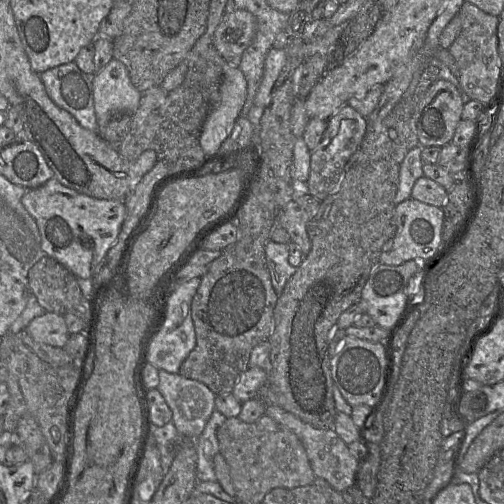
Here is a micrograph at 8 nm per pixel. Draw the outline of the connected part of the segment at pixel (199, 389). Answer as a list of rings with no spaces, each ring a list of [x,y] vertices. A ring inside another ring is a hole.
[[[158,370],[158,391],[172,411],[172,422],[183,438],[197,439],[216,409],[216,394],[204,383],[179,373]]]

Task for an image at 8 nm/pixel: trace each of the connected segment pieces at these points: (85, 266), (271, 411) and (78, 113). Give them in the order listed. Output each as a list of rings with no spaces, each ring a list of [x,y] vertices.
[[[52,178],[38,188],[29,189],[21,202],[34,218],[41,236],[41,248],[76,277],[88,279],[97,272],[108,250],[117,239],[126,216],[124,200],[99,199],[77,192]]]
[[[268,405],[265,414],[291,430],[302,442],[314,475],[325,479],[335,490],[344,490],[356,485],[360,460],[351,452],[348,444],[334,429],[320,429],[302,421],[294,414],[276,405]]]
[[[73,61],[39,75],[49,97],[58,106],[71,113],[82,127],[98,132],[93,74],[83,72]]]

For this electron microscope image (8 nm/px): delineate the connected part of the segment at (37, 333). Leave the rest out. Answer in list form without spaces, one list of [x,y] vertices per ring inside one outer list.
[[[46,312],[30,321],[25,330],[40,343],[63,348],[70,337],[63,316]]]

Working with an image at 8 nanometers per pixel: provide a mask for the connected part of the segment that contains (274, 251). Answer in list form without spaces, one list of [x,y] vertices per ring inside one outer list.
[[[269,240],[265,245],[265,254],[272,285],[280,295],[297,267],[292,266],[288,261],[289,247],[286,243]]]

